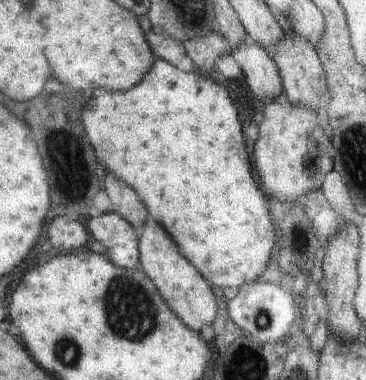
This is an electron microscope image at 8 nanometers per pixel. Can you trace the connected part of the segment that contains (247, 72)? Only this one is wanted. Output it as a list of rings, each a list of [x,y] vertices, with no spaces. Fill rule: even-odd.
[[[247,35],[245,40],[234,49],[232,55],[243,69],[245,81],[256,99],[263,102],[267,98],[277,100],[284,93],[282,76],[272,53],[254,41],[250,35]]]

